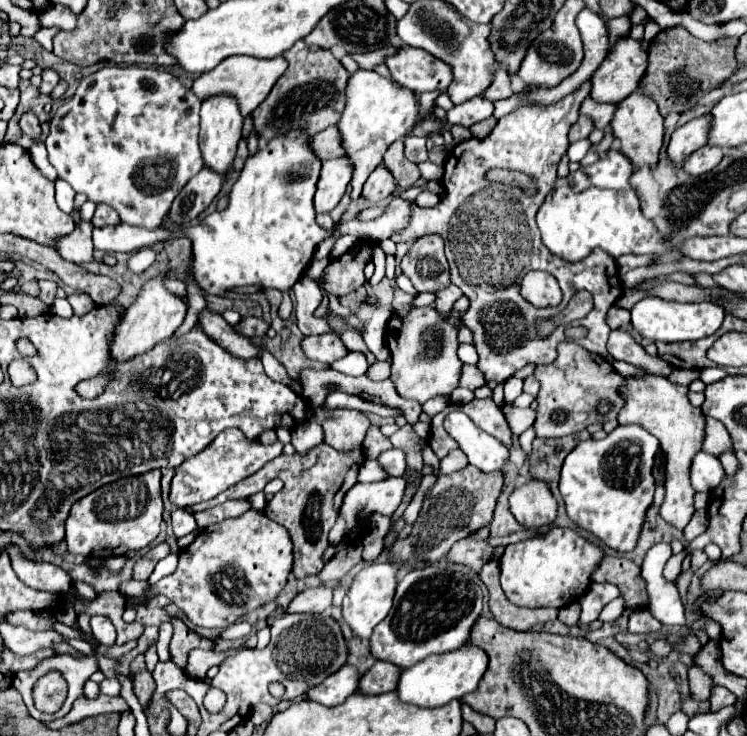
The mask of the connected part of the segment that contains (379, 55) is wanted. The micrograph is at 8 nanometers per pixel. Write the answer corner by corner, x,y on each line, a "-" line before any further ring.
389,46
389,48
381,48
381,50
373,50
373,52
365,52
365,54
355,54
353,60
355,60
361,68
371,70
373,66
381,64
385,56
389,56
389,54
393,54
393,52
395,52
395,48

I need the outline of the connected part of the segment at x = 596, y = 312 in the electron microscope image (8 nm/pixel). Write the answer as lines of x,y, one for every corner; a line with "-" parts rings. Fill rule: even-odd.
587,80
575,92
549,106
525,102
511,114
503,116
485,138
471,138
457,144
447,154
445,174
441,178
447,192
445,198
435,208
419,208
413,204
411,224
393,236
395,242
407,242
419,238
419,232
427,232
439,234
445,240
445,256
451,266
451,282
459,286
471,300
469,310
463,314
463,324
475,334
475,348
479,354
477,366
485,374
487,386
491,388
511,378
527,364
539,366
551,364
555,360
555,346
565,340
567,326
555,328
555,332
545,340
537,340
535,320
551,318
561,312
577,290
589,290
595,298
595,308
583,320
571,322
571,326
587,328
587,336
579,338
577,342
593,354
607,356
605,344
609,338
609,326
605,322
605,314
623,292
615,268
615,258
597,250
591,252
587,260
569,264
545,248
535,224
537,208
551,192
557,178
557,166
569,148
567,132
577,120
579,104
589,96
589,90
591,82
-
491,168
507,168
529,174
535,178
539,192
535,196
527,196
517,186
487,182
485,172
-
531,270
543,270
555,276
563,290
563,300
559,306
537,310
519,296
521,278

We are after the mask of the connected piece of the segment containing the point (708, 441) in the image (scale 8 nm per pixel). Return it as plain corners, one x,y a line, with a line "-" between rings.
705,418
705,440
703,440
703,450
719,456
725,450
731,450
731,440
729,440
729,432
725,430
725,426
719,420
713,418

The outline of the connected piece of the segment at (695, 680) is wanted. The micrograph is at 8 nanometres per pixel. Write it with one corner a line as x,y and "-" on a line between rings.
693,665
688,671
688,679
692,698
705,700
713,686
711,676
707,672
703,672
701,666

